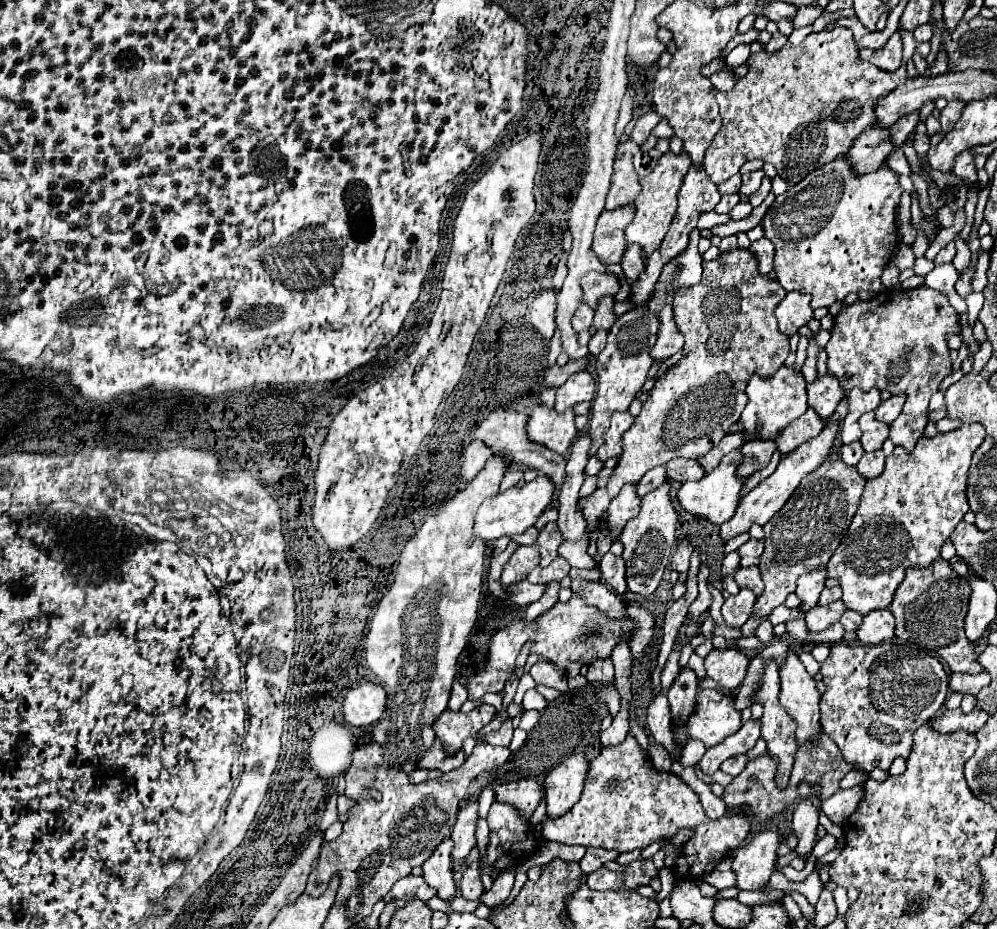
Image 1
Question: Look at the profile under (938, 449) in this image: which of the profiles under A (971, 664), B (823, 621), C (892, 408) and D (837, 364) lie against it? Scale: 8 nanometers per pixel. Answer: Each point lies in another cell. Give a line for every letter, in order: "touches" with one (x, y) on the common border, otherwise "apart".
A: touches (905, 573)
B: touches (844, 604)
C: apart
D: touches (913, 447)

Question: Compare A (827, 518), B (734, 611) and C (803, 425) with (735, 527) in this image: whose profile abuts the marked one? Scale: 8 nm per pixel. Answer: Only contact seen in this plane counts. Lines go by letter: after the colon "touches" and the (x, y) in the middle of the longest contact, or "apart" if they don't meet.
A: touches (795, 489)
B: apart
C: touches (804, 441)

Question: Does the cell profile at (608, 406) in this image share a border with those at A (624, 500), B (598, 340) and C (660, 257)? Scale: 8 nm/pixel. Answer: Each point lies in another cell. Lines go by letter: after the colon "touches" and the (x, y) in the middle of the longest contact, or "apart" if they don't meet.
A: apart
B: touches (604, 344)
C: touches (631, 309)

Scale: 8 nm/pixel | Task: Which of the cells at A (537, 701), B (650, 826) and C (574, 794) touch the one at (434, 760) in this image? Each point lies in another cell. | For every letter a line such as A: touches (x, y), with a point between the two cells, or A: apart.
A: apart
B: apart
C: apart

